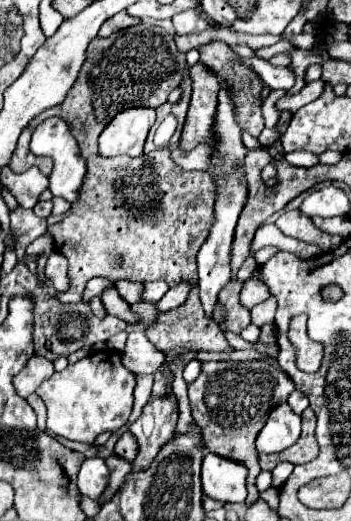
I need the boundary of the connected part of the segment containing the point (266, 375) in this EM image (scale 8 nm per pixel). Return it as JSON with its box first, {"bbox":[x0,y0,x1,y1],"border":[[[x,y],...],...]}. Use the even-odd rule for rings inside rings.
{"bbox":[188,361,296,503],"border":[[[202,361],[200,377],[188,385],[192,417],[204,431],[206,449],[216,455],[240,461],[248,467],[246,503],[254,503],[258,499],[258,489],[254,485],[260,473],[258,451],[254,447],[258,431],[264,427],[266,415],[270,415],[270,411],[278,403],[288,401],[294,389],[296,389],[294,381],[280,369],[272,367],[268,361],[252,361],[252,363]]]}

